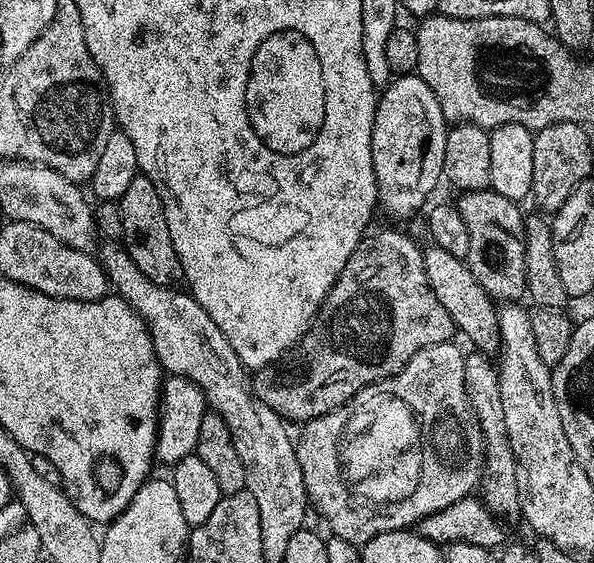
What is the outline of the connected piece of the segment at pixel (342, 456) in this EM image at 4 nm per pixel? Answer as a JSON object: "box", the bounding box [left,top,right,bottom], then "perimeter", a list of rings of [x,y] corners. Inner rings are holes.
{"box":[295,341,483,545],"perimeter":[[[448,341],[421,349],[409,360],[405,365],[405,369],[401,369],[397,374],[391,375],[387,379],[379,379],[375,383],[369,384],[368,387],[362,387],[349,402],[343,403],[337,409],[333,409],[321,417],[308,419],[306,423],[302,424],[300,431],[303,432],[297,435],[297,442],[295,443],[297,461],[301,465],[301,477],[305,481],[310,506],[314,510],[315,507],[319,510],[319,515],[327,522],[328,532],[331,535],[341,537],[350,543],[362,545],[381,533],[414,528],[419,520],[424,519],[429,513],[437,513],[437,509],[445,509],[445,505],[449,505],[458,499],[466,499],[472,494],[473,488],[479,480],[481,470],[481,463],[477,458],[477,448],[483,442],[483,434],[471,414],[470,407],[467,406],[465,365],[463,364],[465,355],[464,352],[459,352],[453,344],[454,342]],[[451,415],[455,415],[455,444],[451,444],[449,436],[443,435],[443,427],[450,425]],[[422,479],[423,499],[411,499],[414,497],[415,490],[418,489],[419,482]]]}

